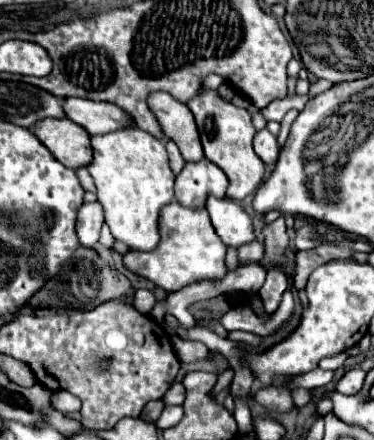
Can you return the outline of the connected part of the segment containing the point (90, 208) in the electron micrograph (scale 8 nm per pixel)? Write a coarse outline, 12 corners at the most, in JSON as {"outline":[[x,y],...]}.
{"outline":[[98,202],[82,204],[76,218],[80,246],[98,242],[104,210]]}

